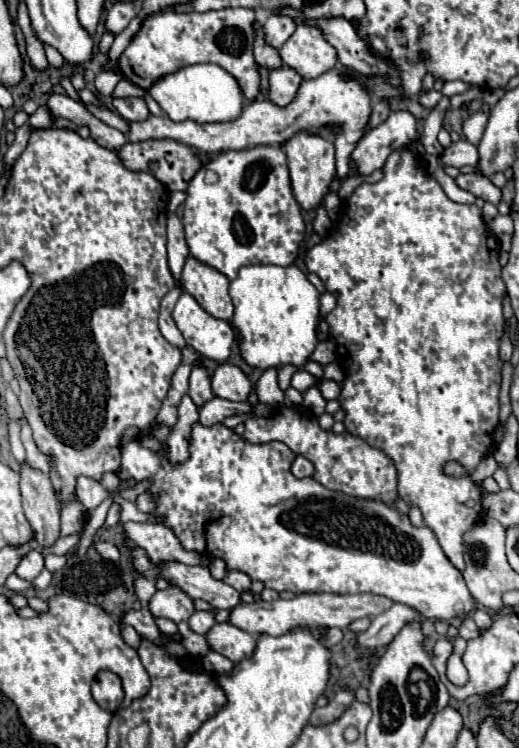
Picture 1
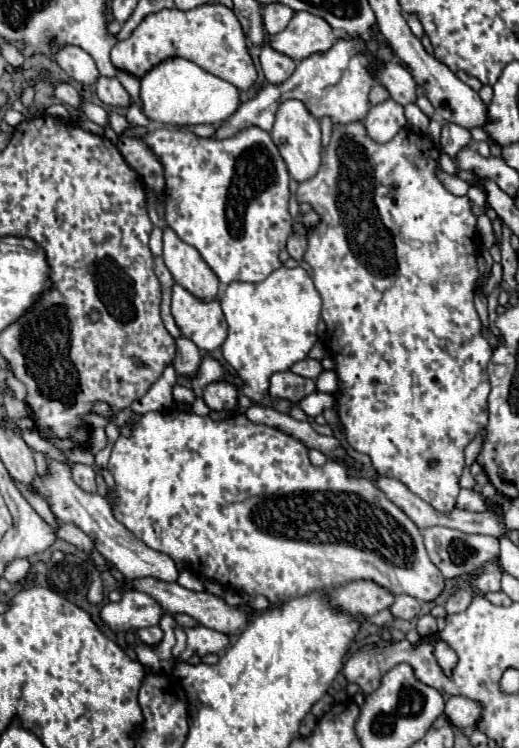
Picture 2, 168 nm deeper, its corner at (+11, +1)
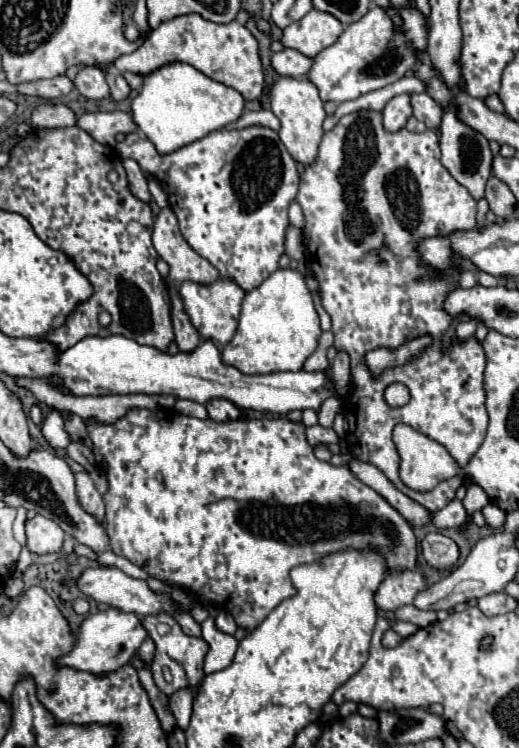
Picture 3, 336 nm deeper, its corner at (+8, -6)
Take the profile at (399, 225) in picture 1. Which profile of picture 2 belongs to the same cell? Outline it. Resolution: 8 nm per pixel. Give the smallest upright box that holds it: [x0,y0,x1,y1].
[296,121,492,513]

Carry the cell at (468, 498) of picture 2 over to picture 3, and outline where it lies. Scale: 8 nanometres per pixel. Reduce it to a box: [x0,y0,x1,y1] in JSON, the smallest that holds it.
[433,500,467,528]

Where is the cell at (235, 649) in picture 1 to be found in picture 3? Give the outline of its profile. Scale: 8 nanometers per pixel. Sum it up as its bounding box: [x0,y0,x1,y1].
[143,614,209,696]

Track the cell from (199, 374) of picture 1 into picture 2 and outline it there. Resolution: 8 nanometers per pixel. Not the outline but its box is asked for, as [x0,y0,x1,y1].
[174,335,200,377]

